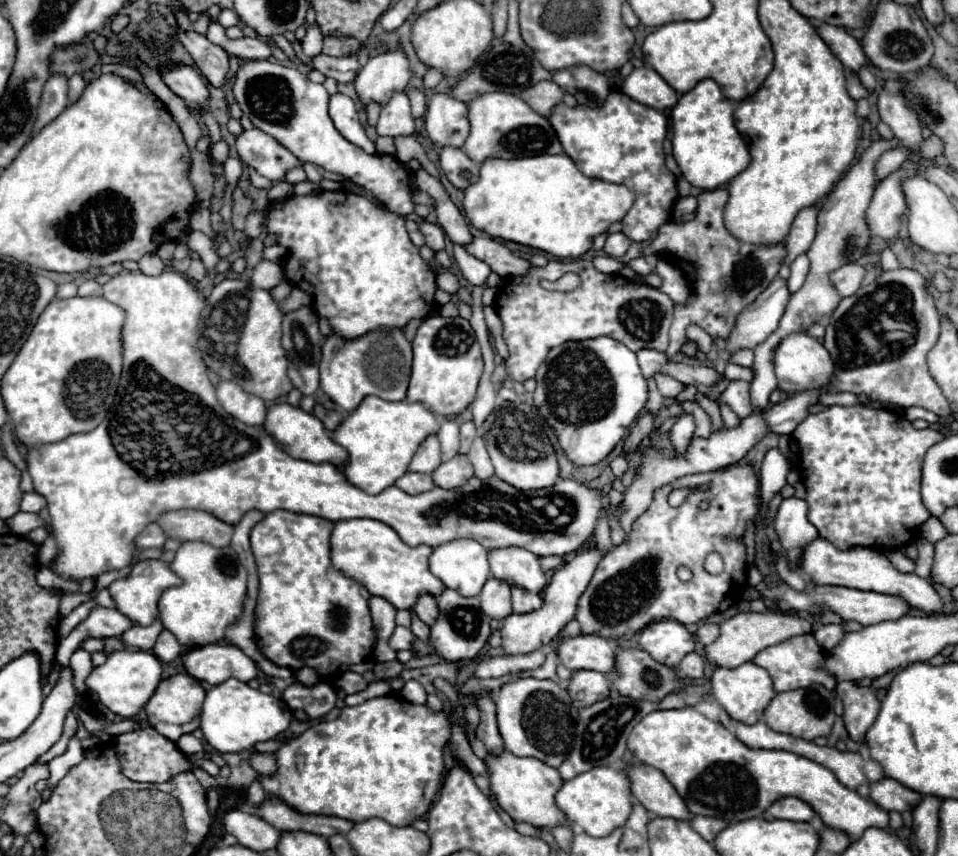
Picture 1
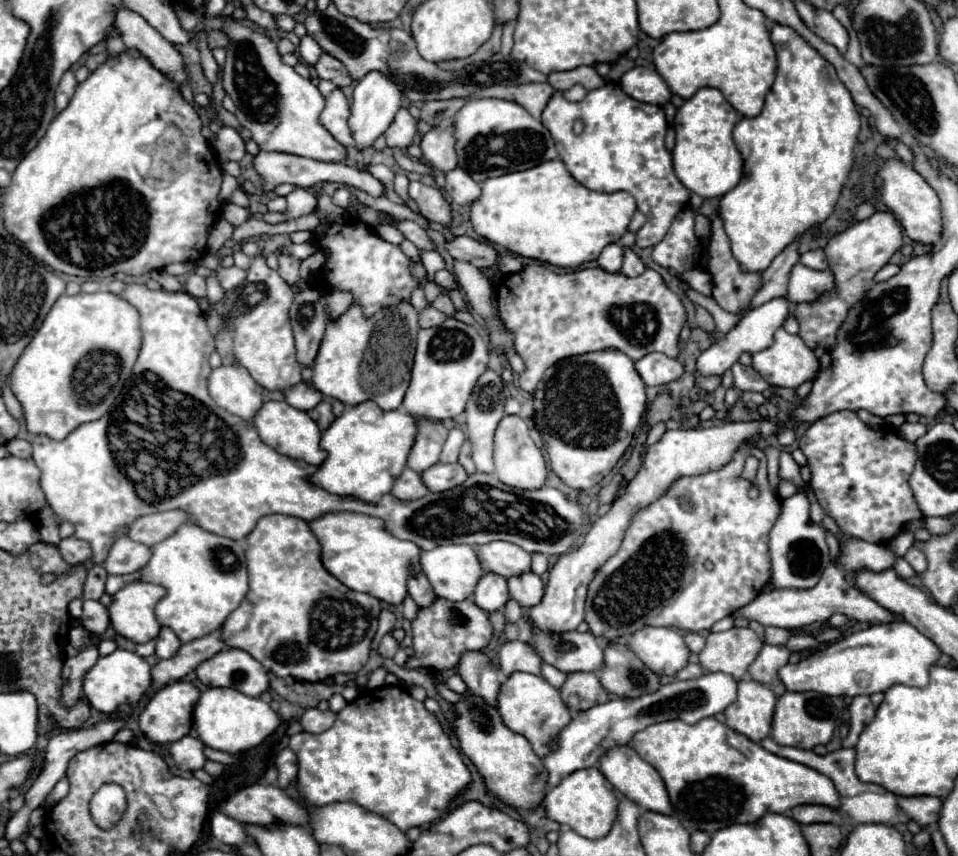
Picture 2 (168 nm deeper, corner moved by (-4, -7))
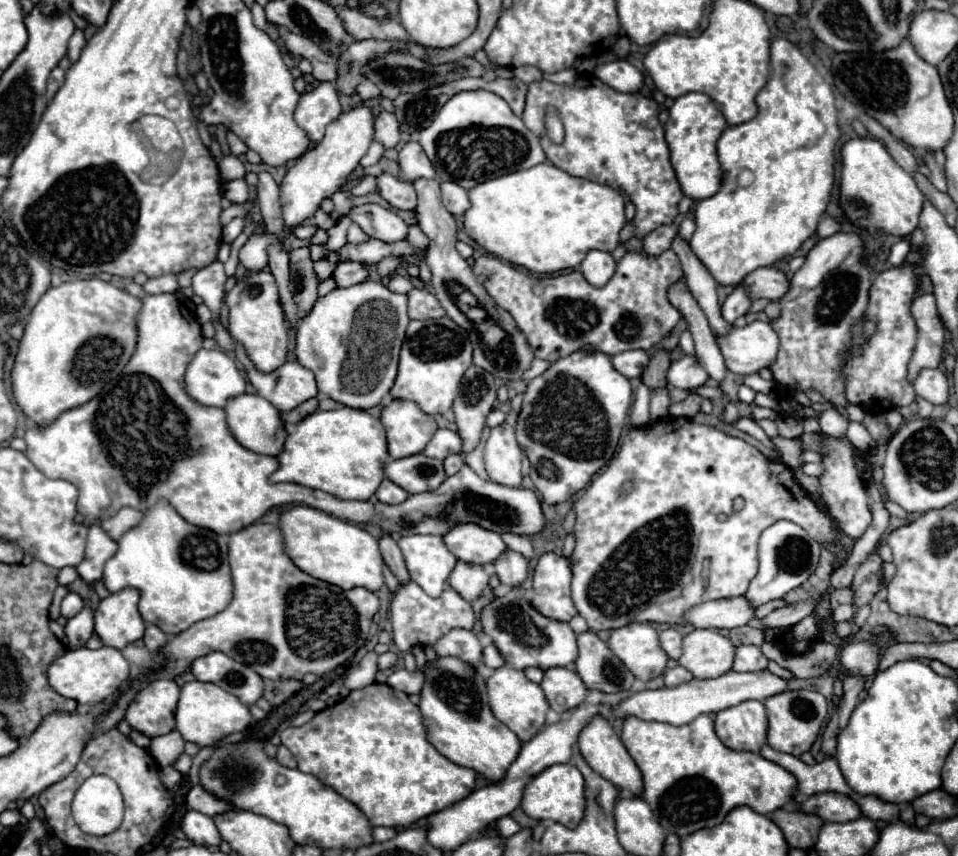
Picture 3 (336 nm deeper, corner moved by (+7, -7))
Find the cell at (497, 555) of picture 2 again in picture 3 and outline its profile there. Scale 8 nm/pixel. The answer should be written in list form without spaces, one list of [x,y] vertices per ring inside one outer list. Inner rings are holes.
[[[461,524],[443,536],[447,548],[463,562],[469,564],[493,564],[507,552],[503,538],[497,532],[481,530],[481,526]]]

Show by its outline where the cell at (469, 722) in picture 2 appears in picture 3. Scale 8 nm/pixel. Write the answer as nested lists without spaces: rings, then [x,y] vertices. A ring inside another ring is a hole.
[[[439,658],[425,666],[427,682],[421,690],[421,714],[427,726],[429,742],[451,762],[475,770],[489,782],[505,778],[507,768],[521,752],[521,740],[505,724],[501,724],[489,704],[483,676],[457,658]]]

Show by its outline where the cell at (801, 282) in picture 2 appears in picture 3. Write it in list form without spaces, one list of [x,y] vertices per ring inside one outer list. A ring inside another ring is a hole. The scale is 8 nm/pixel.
[[[767,266],[761,270],[755,270],[753,274],[745,276],[743,280],[747,284],[749,296],[753,300],[765,298],[765,300],[781,300],[789,292],[789,278],[783,270]]]

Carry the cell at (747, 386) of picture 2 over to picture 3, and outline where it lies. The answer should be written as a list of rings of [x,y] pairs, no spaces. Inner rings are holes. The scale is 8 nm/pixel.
[[[679,236],[673,240],[671,250],[679,256],[685,278],[687,278],[687,288],[705,312],[709,326],[717,338],[723,338],[731,332],[731,324],[721,316],[721,306],[717,300],[717,282],[709,274],[709,270],[703,266],[703,262],[691,252],[689,244],[683,242]]]

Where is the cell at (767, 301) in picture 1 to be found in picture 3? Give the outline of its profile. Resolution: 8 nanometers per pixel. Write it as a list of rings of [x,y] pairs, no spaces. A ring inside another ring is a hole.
[[[683,356],[677,362],[671,362],[667,372],[667,384],[681,390],[695,390],[707,382],[707,370],[697,362],[697,356]]]

